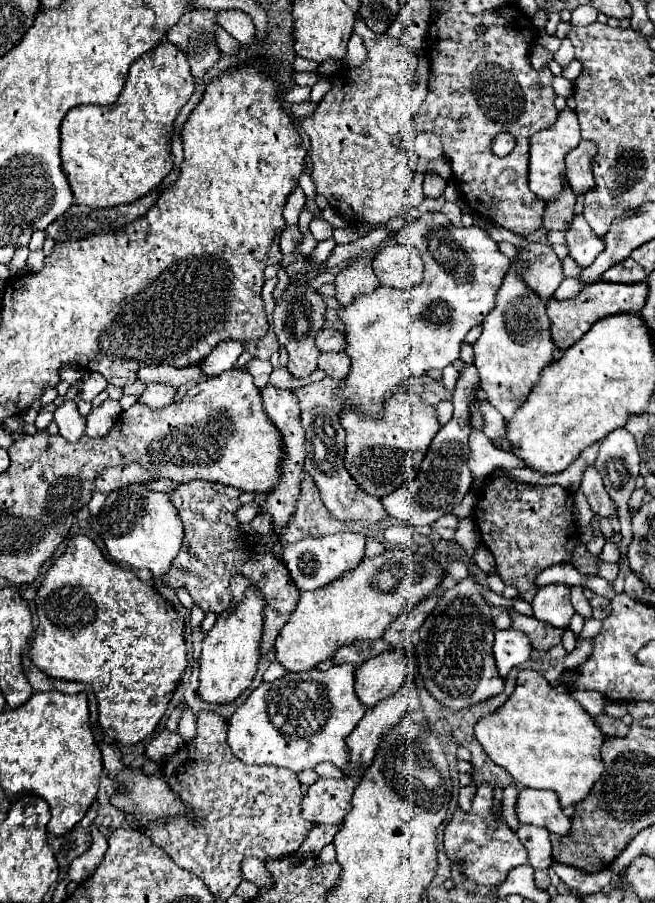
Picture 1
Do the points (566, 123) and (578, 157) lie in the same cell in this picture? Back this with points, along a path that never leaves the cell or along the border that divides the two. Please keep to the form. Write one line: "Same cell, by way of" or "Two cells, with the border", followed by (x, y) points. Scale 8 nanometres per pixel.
Two cells, with the border (576, 197), (574, 197), (565, 178), (565, 158), (582, 141)

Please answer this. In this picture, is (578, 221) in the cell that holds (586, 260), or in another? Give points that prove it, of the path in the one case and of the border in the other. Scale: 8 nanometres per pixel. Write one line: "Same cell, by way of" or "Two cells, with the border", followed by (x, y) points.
Same cell, by way of (581, 257)

